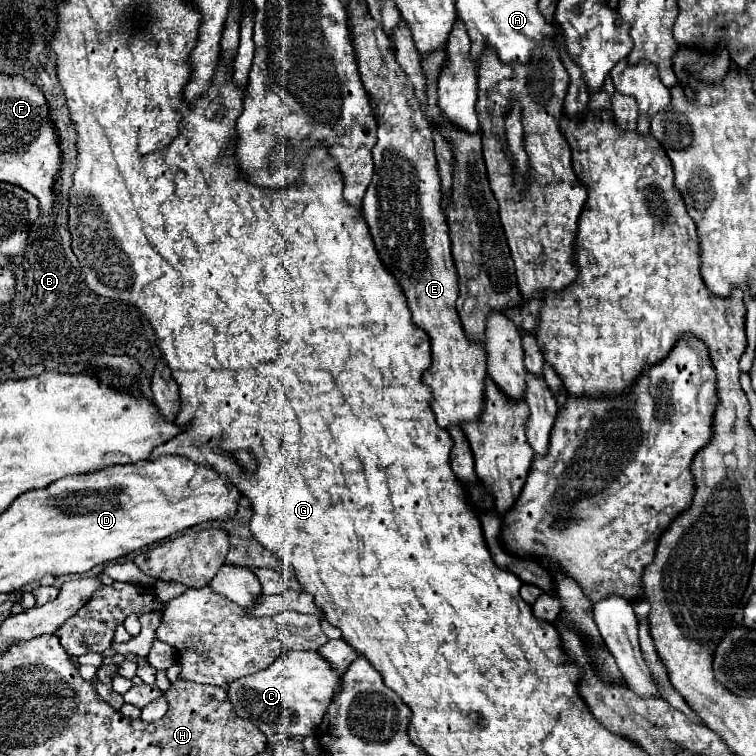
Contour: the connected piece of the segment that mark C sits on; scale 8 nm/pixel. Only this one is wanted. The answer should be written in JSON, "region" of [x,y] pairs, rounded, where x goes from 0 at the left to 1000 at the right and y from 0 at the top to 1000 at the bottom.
{"region":[[[389,858],[376,861],[368,872],[362,872],[352,885],[347,885],[341,890],[315,896],[315,901],[299,901],[299,909],[296,909],[310,943],[315,948],[331,951],[336,959],[341,959],[341,964],[347,964],[347,970],[354,975],[354,983],[360,983],[360,985],[368,985],[368,980],[376,980],[376,978],[413,972],[415,964],[423,959],[426,946],[431,943],[431,938],[447,911],[450,911],[447,890],[442,890],[437,885],[437,880],[421,866],[421,861],[389,861]]]}

